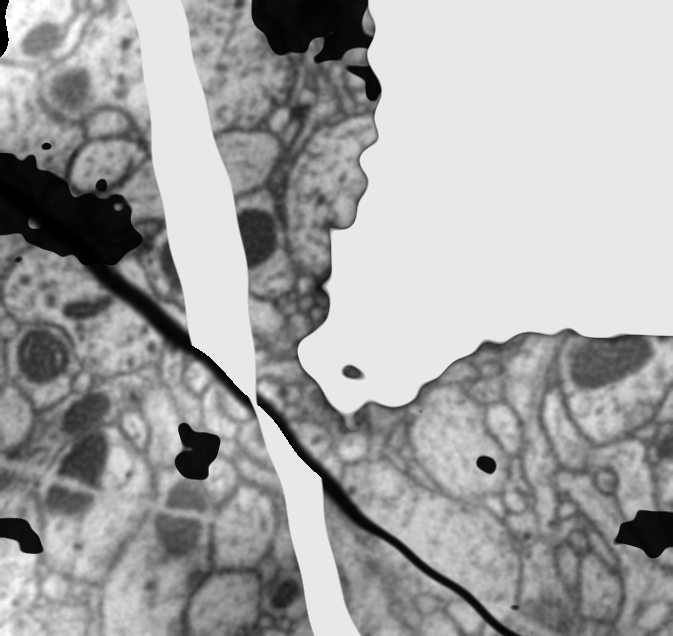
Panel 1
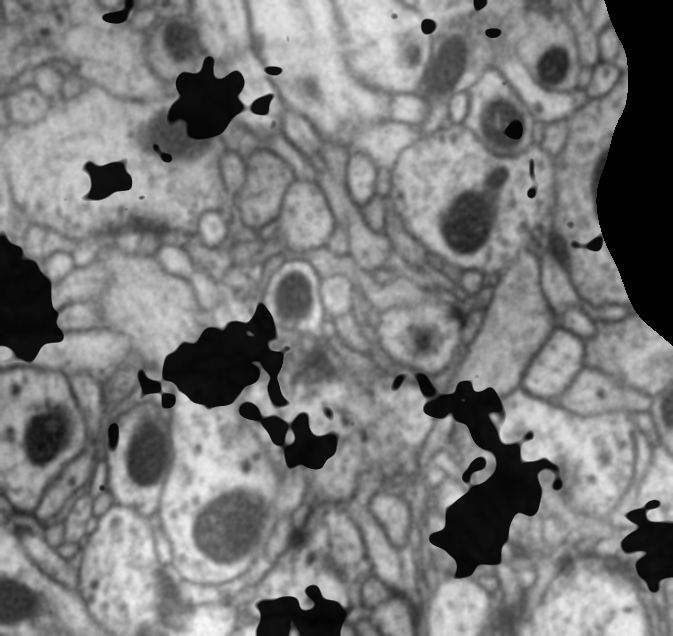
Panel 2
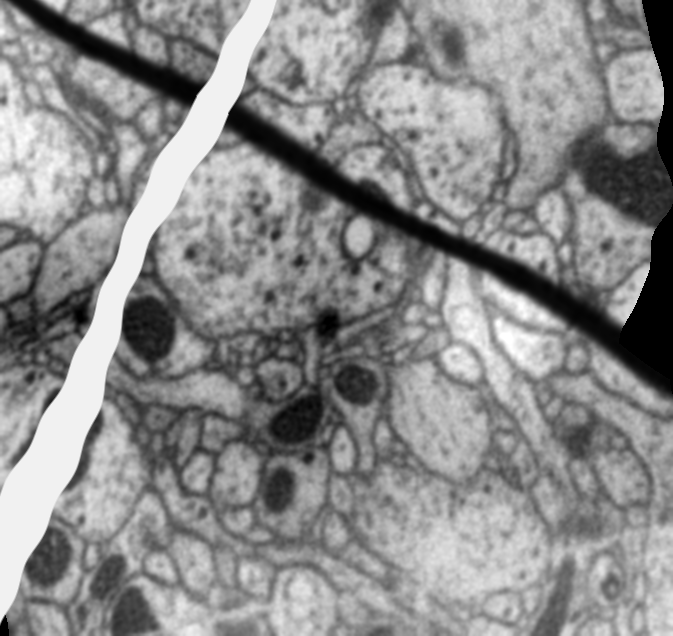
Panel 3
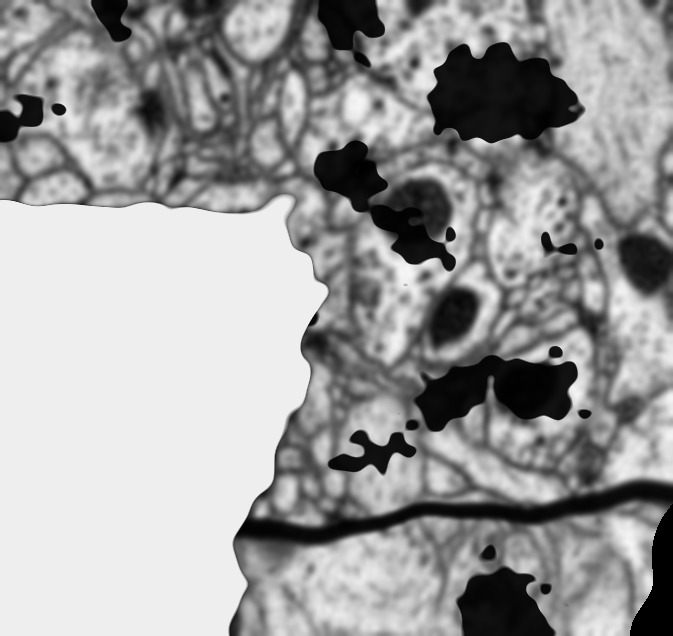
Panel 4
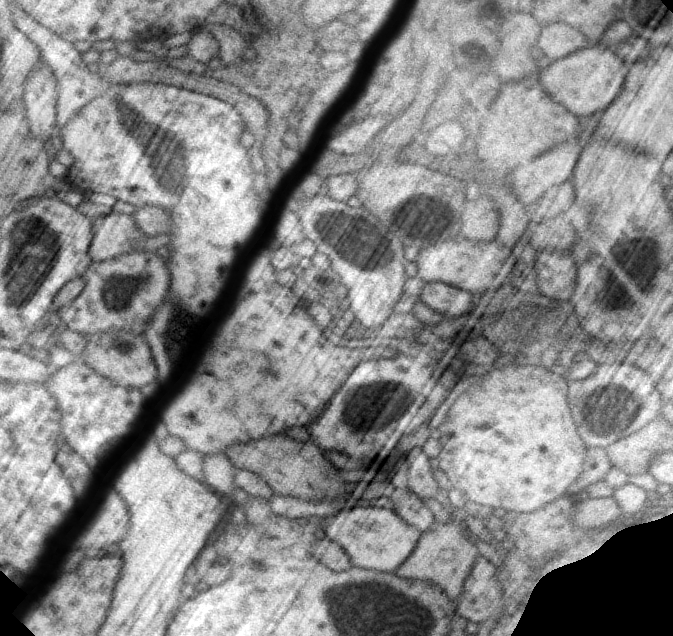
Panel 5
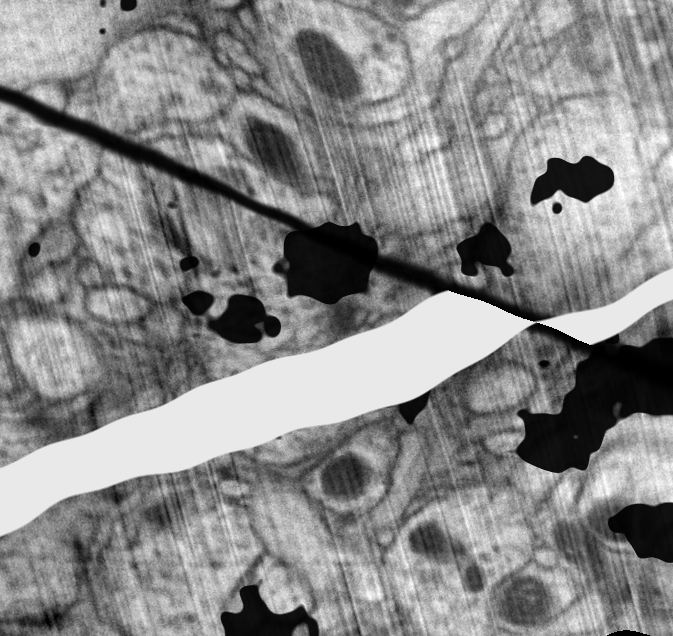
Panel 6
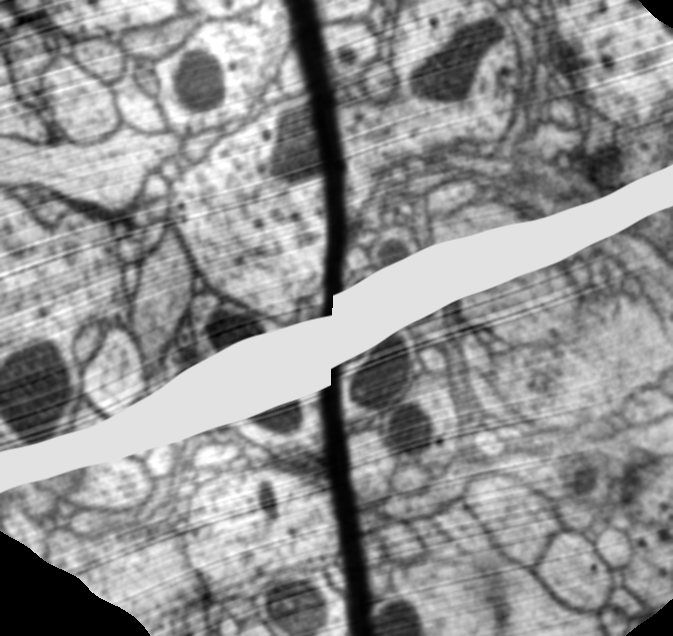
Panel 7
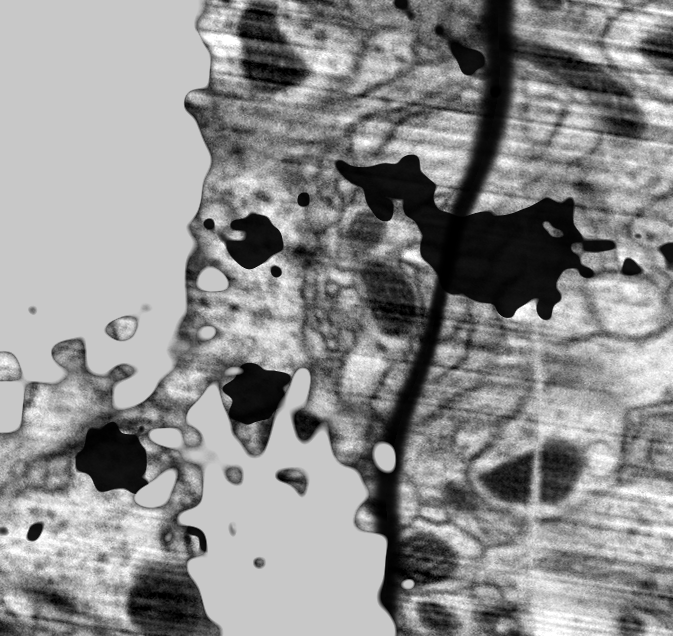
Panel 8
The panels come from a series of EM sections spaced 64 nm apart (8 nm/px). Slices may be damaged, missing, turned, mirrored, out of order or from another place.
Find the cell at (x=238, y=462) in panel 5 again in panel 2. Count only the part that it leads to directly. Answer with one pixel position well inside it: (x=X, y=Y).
(x=518, y=319)

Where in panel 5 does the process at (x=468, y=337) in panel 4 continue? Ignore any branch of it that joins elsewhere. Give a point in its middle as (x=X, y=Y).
(x=113, y=235)

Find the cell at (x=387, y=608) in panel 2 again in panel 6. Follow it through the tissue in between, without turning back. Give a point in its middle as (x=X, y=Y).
(x=54, y=284)

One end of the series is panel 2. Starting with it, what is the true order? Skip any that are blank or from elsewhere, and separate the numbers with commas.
2, 4, 6, 1, 3, 8, 7, 5

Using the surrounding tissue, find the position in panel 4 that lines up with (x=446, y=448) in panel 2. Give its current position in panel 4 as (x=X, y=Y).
(x=185, y=174)

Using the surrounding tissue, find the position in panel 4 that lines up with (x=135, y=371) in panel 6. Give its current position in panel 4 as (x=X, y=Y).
(x=232, y=104)

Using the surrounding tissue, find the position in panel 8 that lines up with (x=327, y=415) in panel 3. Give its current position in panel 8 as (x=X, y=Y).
(x=391, y=267)

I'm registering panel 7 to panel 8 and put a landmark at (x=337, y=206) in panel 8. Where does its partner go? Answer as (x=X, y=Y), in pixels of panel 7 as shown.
(x=387, y=220)

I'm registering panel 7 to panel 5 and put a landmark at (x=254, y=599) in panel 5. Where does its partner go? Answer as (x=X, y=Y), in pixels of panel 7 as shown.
(x=32, y=257)

